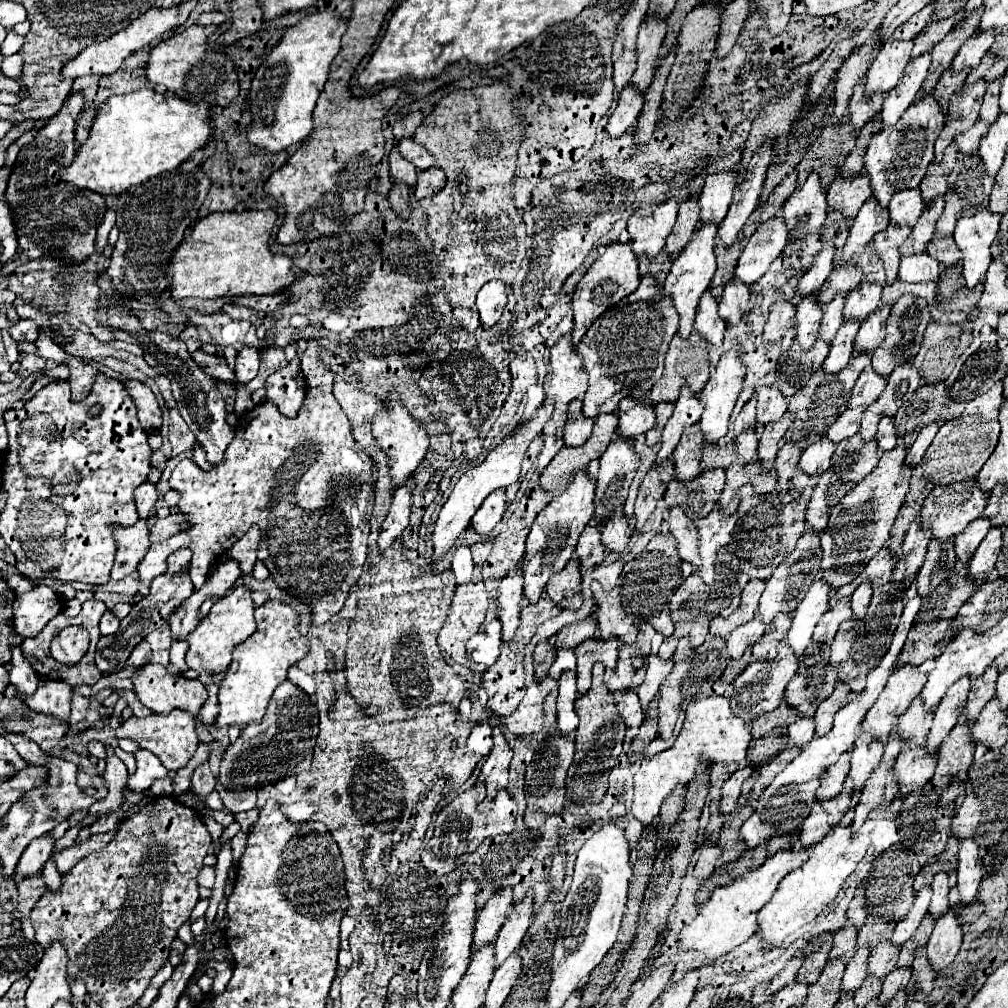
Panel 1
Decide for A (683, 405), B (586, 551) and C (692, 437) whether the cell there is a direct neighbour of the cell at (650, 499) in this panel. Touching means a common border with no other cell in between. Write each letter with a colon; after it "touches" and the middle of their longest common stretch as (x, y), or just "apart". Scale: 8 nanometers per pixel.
A: touches (662, 461)
B: apart
C: touches (672, 467)

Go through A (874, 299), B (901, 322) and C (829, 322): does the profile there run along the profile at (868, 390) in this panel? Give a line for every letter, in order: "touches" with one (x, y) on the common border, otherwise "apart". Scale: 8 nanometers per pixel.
A: apart
B: touches (876, 373)
C: apart

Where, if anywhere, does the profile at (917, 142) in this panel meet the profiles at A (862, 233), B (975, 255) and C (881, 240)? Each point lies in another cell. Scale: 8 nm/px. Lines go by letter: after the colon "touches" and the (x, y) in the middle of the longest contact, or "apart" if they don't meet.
A: touches (878, 202)
B: apart
C: apart

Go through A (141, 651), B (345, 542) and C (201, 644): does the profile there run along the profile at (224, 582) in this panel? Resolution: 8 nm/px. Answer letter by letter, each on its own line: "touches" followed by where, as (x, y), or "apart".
A: apart
B: touches (207, 575)
C: touches (226, 593)

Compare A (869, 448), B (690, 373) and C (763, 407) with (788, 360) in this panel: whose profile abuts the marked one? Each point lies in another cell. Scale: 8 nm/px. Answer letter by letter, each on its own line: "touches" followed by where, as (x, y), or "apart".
A: apart
B: apart
C: touches (780, 392)

